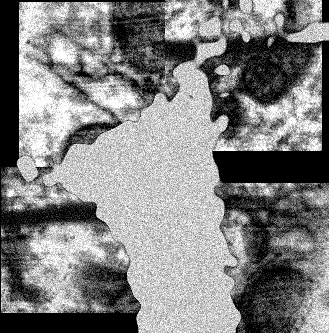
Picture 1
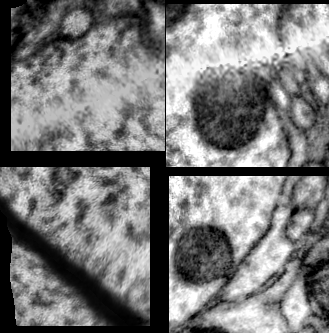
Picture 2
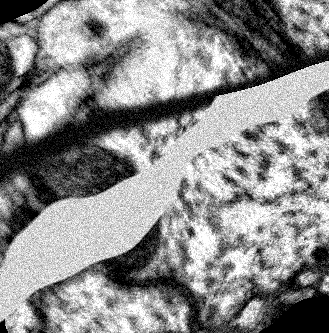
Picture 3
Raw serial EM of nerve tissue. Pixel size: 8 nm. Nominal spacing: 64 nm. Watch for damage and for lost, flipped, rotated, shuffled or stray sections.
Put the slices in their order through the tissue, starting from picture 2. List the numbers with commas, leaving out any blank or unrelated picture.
2, 3, 1

